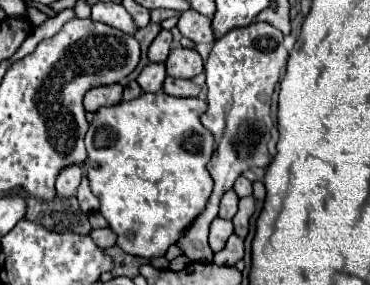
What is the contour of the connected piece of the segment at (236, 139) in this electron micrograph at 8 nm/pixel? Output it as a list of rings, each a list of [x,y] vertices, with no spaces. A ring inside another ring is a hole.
[[[251,23],[247,27],[235,27],[213,43],[209,57],[205,59],[207,77],[207,111],[201,115],[201,123],[213,135],[213,157],[207,165],[215,187],[207,209],[195,219],[177,245],[191,261],[211,261],[213,251],[207,243],[211,221],[217,217],[221,193],[233,187],[237,177],[253,167],[265,169],[271,163],[267,141],[271,139],[271,95],[279,81],[279,71],[287,63],[287,49],[283,47],[283,33],[271,23]]]

